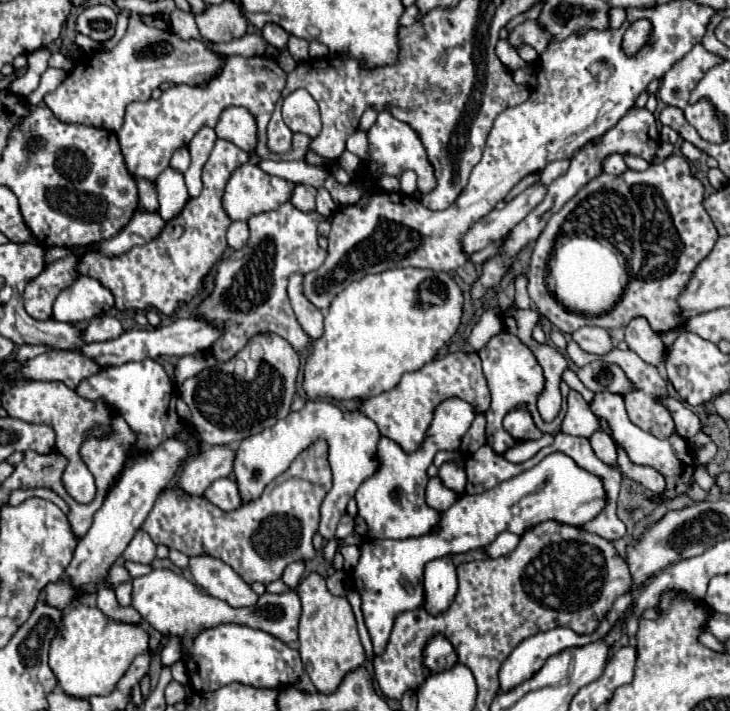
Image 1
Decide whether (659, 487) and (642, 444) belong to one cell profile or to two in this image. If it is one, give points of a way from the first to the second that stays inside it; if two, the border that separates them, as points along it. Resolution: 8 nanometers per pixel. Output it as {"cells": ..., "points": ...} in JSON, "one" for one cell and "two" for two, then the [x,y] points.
{"cells":"two","points":[[618,447],[624,449],[633,464],[654,468],[665,477],[666,488],[663,496]]}

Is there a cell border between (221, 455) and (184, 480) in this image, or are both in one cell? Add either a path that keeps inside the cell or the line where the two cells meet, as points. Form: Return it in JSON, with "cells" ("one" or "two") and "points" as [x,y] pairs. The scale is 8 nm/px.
{"cells":"one","points":[[197,477]]}

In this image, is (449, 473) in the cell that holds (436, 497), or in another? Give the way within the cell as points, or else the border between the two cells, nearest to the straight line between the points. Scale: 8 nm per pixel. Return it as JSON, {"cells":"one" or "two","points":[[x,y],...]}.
{"cells":"two","points":[[438,476],[445,483],[445,486],[448,486],[449,488],[451,488],[451,490],[456,490],[457,494],[460,495]]}

